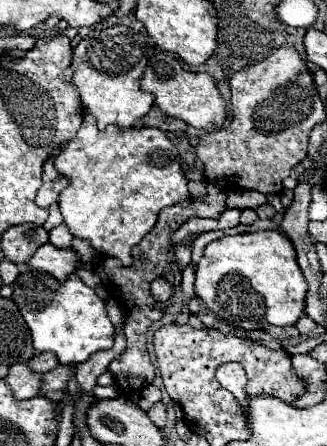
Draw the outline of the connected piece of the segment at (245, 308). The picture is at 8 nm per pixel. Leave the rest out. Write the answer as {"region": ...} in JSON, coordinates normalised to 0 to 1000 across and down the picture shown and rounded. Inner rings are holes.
{"region":[[[838,513],[783,518],[783,522],[740,522],[709,531],[679,531],[630,549],[618,581],[599,599],[599,630],[593,630],[593,657],[606,670],[624,675],[624,684],[679,720],[746,738],[746,742],[783,742],[807,738],[820,729],[899,729],[911,711],[930,697],[930,661],[936,661],[936,630],[930,617],[905,590],[905,567],[893,540]]]}

